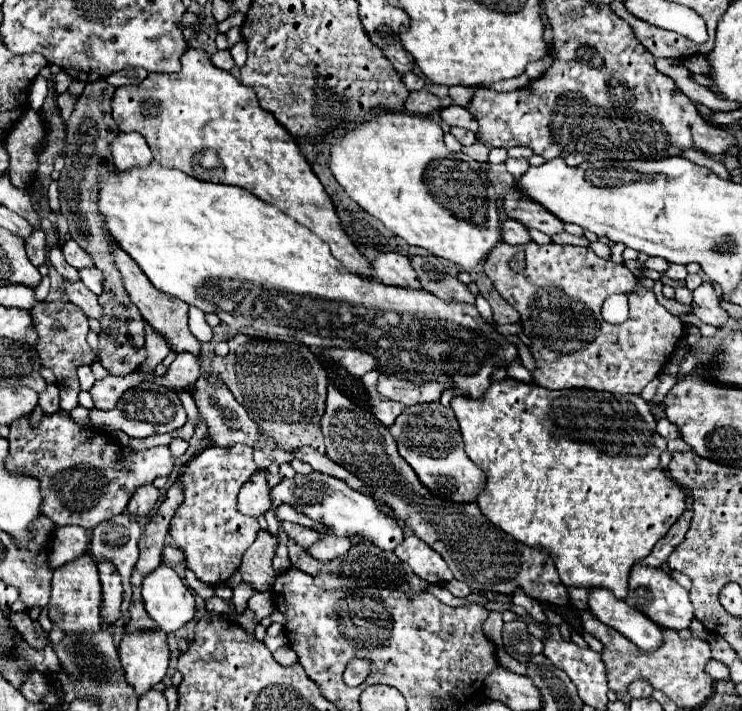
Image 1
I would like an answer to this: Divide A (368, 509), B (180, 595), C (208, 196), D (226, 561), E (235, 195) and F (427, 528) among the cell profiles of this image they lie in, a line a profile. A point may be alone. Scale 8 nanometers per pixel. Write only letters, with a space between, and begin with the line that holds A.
A
B
C E
D
F

